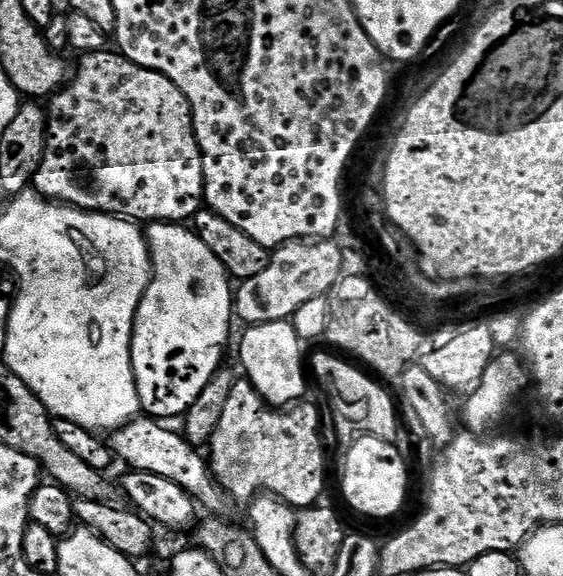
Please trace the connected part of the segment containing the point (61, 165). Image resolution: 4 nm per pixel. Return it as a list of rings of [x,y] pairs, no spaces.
[[[115,49],[88,51],[80,54],[78,59],[79,68],[76,71],[74,68],[69,82],[60,91],[56,91],[54,95],[50,96],[49,102],[46,104],[47,140],[44,143],[44,156],[41,157],[40,167],[34,178],[34,190],[45,196],[46,199],[68,207],[118,215],[124,219],[138,221],[143,225],[152,223],[182,224],[184,221],[194,220],[195,214],[204,206],[203,166],[201,165],[201,149],[197,145],[197,137],[191,124],[191,106],[187,104],[185,93],[181,93],[181,89],[177,89],[177,85],[173,85],[173,81],[169,81],[169,77],[129,61]]]

